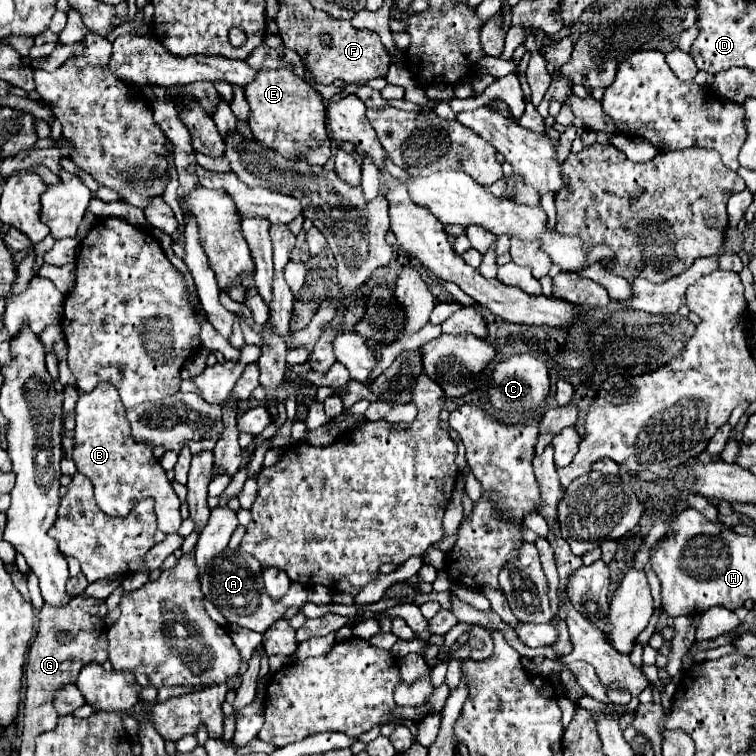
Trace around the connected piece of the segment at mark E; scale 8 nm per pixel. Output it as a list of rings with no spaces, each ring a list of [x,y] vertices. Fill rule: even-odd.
[[[289,67],[277,69],[277,71],[259,71],[257,79],[245,87],[245,99],[253,111],[249,119],[249,127],[259,143],[263,147],[277,151],[285,159],[307,159],[313,165],[325,165],[331,157],[331,145],[325,129],[325,105],[323,97],[303,79],[295,77]]]

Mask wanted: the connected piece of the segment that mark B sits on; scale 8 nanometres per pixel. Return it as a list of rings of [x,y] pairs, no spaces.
[[[101,383],[101,387],[91,393],[81,393],[75,407],[75,429],[73,429],[73,461],[77,471],[95,487],[97,505],[113,517],[125,517],[141,499],[151,497],[155,501],[157,523],[163,533],[177,533],[183,519],[179,513],[181,501],[177,499],[165,469],[153,457],[153,449],[143,443],[133,443],[129,439],[129,423],[125,419],[125,407],[111,383]]]

